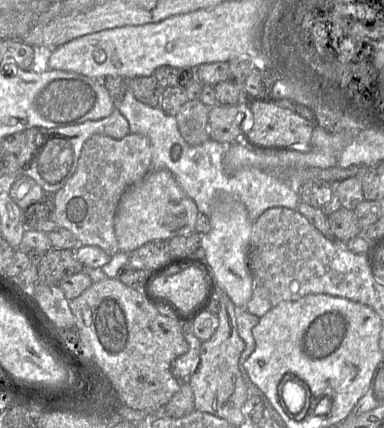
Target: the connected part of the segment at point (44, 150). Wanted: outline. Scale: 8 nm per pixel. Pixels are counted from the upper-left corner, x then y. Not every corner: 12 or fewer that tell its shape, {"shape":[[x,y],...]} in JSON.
{"shape":[[118,109],[100,120],[33,127],[16,155],[20,176],[55,194],[99,134],[130,133]]}

